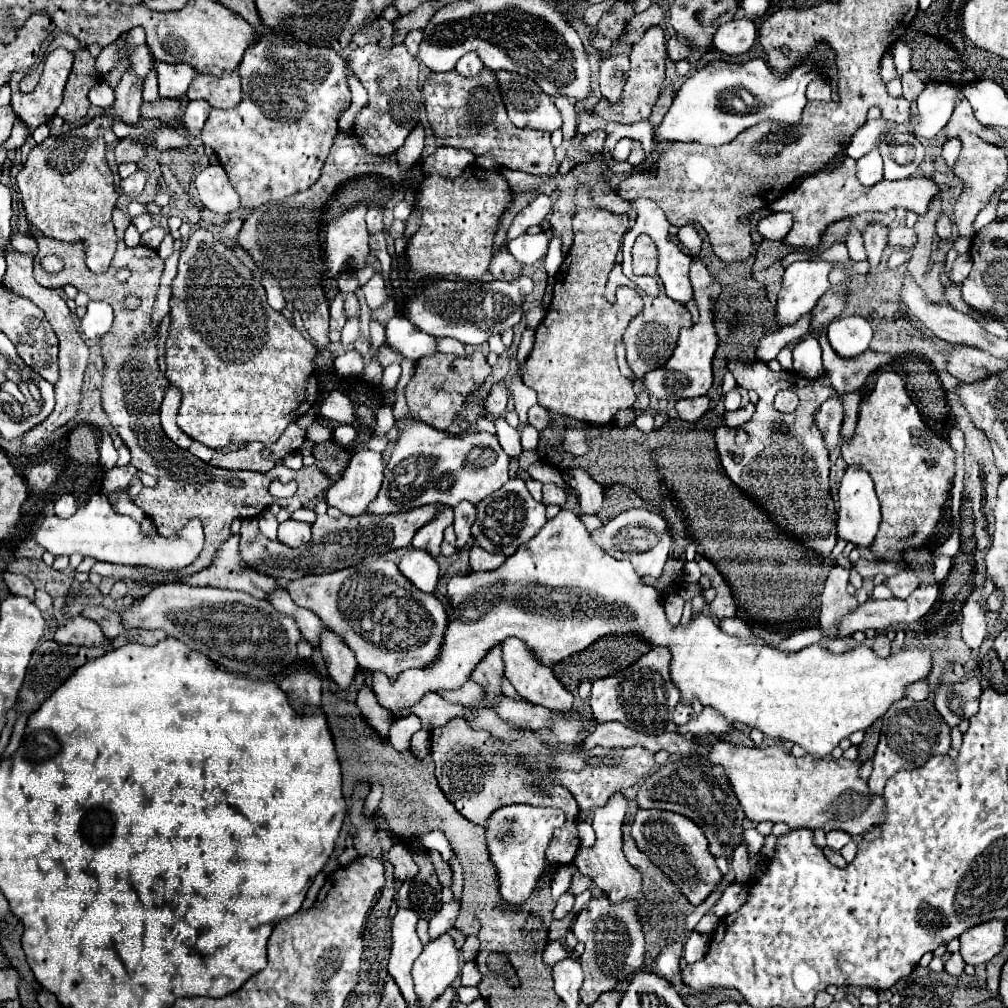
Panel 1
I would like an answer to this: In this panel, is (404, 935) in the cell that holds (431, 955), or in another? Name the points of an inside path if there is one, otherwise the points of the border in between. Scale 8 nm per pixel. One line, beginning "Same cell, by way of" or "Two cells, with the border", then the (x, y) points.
Two cells, with the border (418, 1002), (418, 996), (415, 992), (411, 970), (413, 969), (414, 961), (416, 961), (416, 959), (420, 956), (420, 953), (422, 953), (424, 945)

